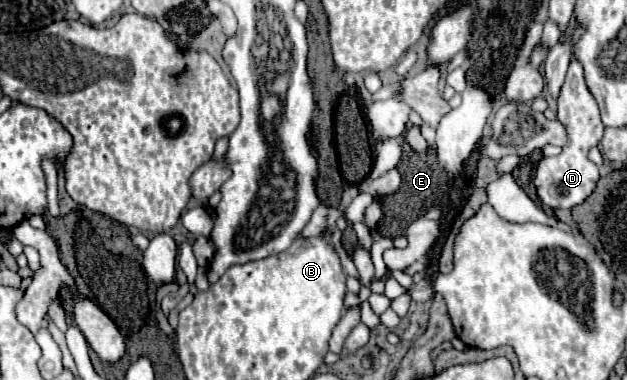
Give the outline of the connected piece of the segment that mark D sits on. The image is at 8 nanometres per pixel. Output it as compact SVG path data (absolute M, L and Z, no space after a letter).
M571 59L565 83L557 97L557 119L567 127L569 141L563 147L563 151L557 157L545 157L539 161L533 183L537 187L539 199L551 207L551 209L571 209L579 203L583 203L595 189L599 181L599 169L587 159L587 151L597 145L603 137L603 123L599 119L599 107L589 93L585 81L583 81L583 67L579 59Z

